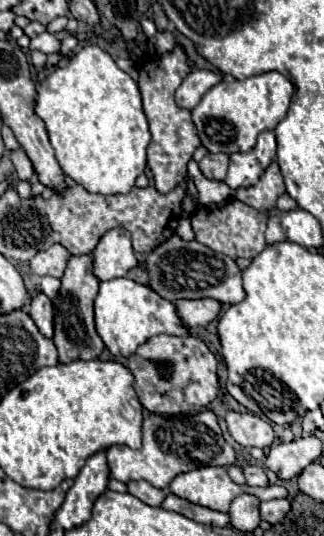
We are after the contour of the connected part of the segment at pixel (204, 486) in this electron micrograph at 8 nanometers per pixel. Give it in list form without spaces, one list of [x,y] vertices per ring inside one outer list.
[[[205,466],[205,468],[197,468],[197,470],[191,470],[191,472],[179,474],[169,484],[169,490],[179,498],[185,498],[185,500],[189,500],[193,504],[199,504],[199,506],[205,506],[205,508],[211,508],[211,510],[219,510],[219,512],[229,512],[231,500],[235,496],[239,496],[239,494],[251,494],[251,496],[257,496],[259,500],[287,498],[287,490],[283,486],[263,486],[263,488],[259,488],[259,486],[253,488],[253,486],[247,486],[247,484],[239,486],[229,478],[225,468],[215,468],[215,466]]]

